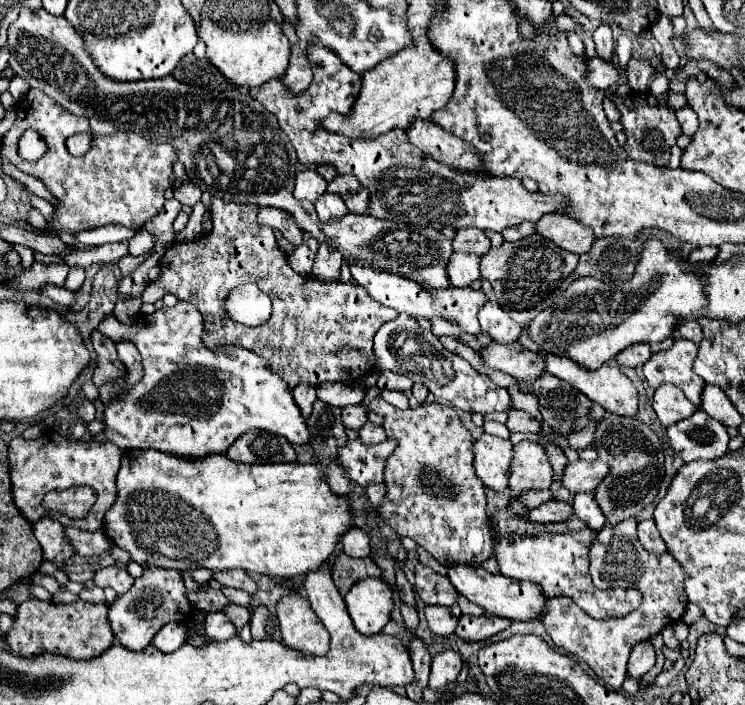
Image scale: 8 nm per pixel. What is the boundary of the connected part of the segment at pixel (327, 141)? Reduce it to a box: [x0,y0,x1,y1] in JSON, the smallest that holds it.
[249,42,565,248]

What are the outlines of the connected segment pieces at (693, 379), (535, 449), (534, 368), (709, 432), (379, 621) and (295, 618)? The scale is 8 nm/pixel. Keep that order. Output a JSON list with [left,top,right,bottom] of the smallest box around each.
[[643,340,703,408],[509,440,553,516],[481,344,543,380],[667,410,729,462],[345,578,393,636],[277,594,329,656]]

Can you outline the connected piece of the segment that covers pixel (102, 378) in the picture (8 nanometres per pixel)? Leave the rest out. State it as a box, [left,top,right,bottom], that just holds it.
[91,330,125,386]

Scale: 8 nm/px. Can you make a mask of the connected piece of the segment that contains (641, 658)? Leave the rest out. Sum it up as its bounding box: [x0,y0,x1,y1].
[629,640,657,680]

